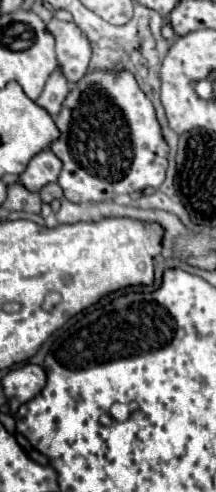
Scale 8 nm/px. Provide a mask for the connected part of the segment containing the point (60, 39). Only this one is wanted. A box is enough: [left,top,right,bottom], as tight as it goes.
[49,18,91,82]

